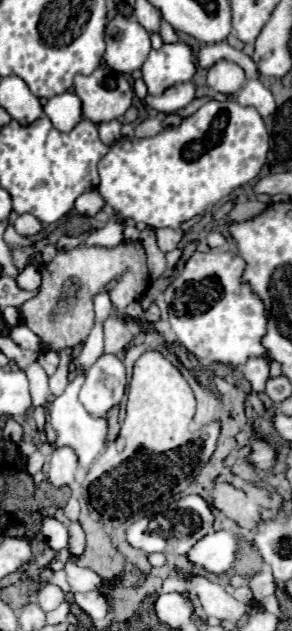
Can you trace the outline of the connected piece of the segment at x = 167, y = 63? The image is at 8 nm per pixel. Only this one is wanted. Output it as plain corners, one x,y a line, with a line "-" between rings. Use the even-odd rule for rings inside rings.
182,40
162,44
160,50
150,50
142,64
142,80
150,96
160,96
178,82
192,82
196,74
196,58

